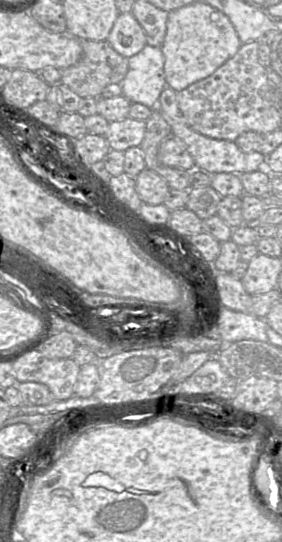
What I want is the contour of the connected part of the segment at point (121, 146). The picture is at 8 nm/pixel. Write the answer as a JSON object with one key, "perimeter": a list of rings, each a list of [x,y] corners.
{"perimeter":[[[130,117],[109,122],[104,135],[111,150],[126,151],[133,146],[140,146],[146,131],[146,121]]]}

